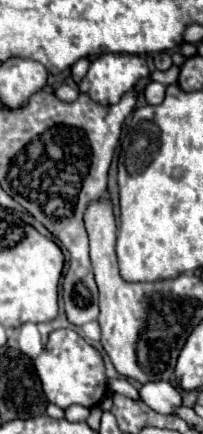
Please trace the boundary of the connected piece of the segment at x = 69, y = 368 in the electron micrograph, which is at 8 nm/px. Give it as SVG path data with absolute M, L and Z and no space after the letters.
M68 328L54 330L48 336L48 344L44 346L42 354L34 358L34 368L40 376L42 390L48 398L48 402L52 402L64 410L72 404L82 404L82 406L94 408L104 400L104 396L108 392L102 354L94 346L90 346L82 336L78 336L74 330L68 330Z

